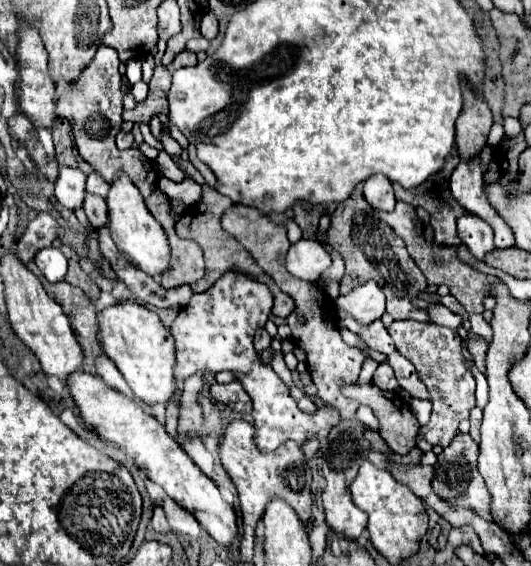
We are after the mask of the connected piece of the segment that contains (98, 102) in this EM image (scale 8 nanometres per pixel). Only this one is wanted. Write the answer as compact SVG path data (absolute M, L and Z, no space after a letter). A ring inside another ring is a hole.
M100 44L93 60L78 74L78 78L66 86L64 94L58 100L60 116L66 116L72 124L74 142L80 156L102 174L106 182L114 182L116 174L122 170L128 178L136 184L144 198L150 196L154 184L158 182L156 166L140 152L140 150L124 150L120 152L114 144L116 134L122 128L122 92L121 75L119 73L120 60L118 53L104 44ZM112 90L112 92L108 92Z

